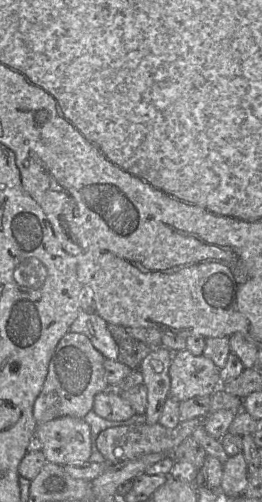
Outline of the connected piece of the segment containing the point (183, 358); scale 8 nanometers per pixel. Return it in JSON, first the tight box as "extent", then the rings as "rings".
{"extent":[169,349,220,401],"rings":[[[187,349],[173,352],[169,367],[169,396],[177,401],[211,396],[220,386],[219,368],[202,355],[195,356]]]}

